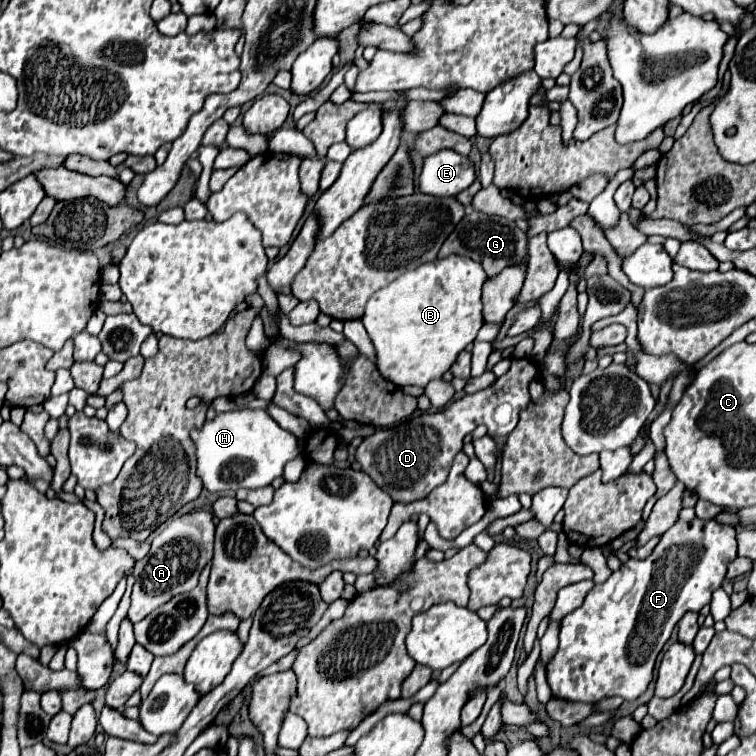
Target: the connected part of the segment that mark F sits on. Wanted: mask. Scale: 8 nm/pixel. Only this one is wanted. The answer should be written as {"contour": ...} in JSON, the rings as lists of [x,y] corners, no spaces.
{"contour":[[[677,521],[661,535],[661,541],[647,559],[629,559],[605,583],[595,585],[583,605],[561,621],[559,649],[547,663],[547,683],[555,699],[597,703],[607,697],[637,699],[653,679],[653,667],[663,645],[669,641],[673,627],[687,613],[699,613],[711,603],[711,595],[721,587],[727,565],[737,557],[735,527],[717,521]]]}

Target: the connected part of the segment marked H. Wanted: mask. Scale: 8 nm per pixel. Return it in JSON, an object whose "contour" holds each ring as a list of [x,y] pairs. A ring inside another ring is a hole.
{"contour":[[[241,409],[231,413],[219,413],[211,421],[205,421],[201,429],[191,429],[191,441],[195,445],[195,457],[197,457],[197,475],[203,483],[203,489],[209,493],[223,493],[223,491],[237,491],[241,487],[245,489],[259,489],[267,487],[275,477],[283,473],[283,465],[299,455],[297,449],[297,437],[289,431],[281,429],[267,411],[263,409]]]}

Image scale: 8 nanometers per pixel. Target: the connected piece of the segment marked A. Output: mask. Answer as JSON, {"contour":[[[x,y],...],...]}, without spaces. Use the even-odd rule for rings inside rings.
{"contour":[[[195,511],[181,517],[175,517],[151,543],[149,555],[137,561],[135,565],[135,587],[131,593],[131,623],[141,621],[145,615],[167,603],[171,597],[183,591],[191,591],[197,585],[201,569],[213,557],[213,539],[215,539],[215,523],[213,515],[207,511]]]}

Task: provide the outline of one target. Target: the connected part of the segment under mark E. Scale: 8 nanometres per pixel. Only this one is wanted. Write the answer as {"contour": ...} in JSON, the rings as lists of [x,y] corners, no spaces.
{"contour":[[[443,149],[425,157],[419,177],[419,191],[433,197],[455,197],[475,181],[475,167],[469,157]]]}

